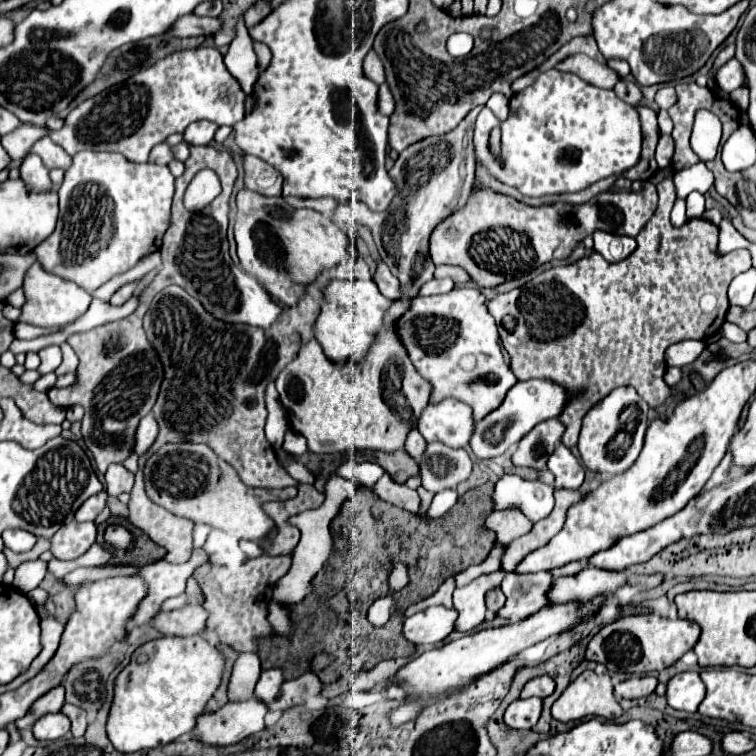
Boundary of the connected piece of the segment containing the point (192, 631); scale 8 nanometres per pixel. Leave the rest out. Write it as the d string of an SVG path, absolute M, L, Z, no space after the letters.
M182 607L174 611L160 611L154 615L152 625L162 635L196 635L204 629L206 611L202 607Z

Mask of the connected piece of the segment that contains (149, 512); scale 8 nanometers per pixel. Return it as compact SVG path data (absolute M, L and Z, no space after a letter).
M138 471L134 475L134 487L130 491L130 501L128 501L128 519L132 525L136 525L138 529L142 529L144 533L148 533L148 537L158 543L160 547L164 547L168 551L166 561L170 563L184 563L190 559L192 553L192 521L186 521L182 517L176 517L174 513L168 513L164 507L158 507L156 503L152 503L146 493L144 493L144 481L142 481L142 473Z

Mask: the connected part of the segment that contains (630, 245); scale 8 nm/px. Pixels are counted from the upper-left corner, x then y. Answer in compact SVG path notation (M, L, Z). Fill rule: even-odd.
M594 231L592 237L594 237L594 251L598 251L610 263L618 263L626 259L636 247L636 241L626 235Z

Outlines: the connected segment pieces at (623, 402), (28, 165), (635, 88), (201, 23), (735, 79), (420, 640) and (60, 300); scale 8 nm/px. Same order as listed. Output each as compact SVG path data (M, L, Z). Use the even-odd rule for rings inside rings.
M618 387L602 399L602 403L594 405L582 421L580 439L576 445L584 467L604 475L618 475L620 471L626 471L626 467L630 467L642 451L642 439L648 427L648 409L648 403L632 387ZM624 411L626 423L620 419Z
M28 155L20 165L20 177L26 181L30 191L48 191L54 187L48 177L48 169L38 155Z
M623 79L621 81L621 89L613 90L620 99L632 106L638 105L642 98L639 85L633 81ZM630 95L632 95L632 97L630 97Z
M194 13L182 15L168 31L172 37L194 37L194 35L212 35L220 31L222 21L216 17L198 17Z
M730 59L728 63L724 63L724 65L716 71L714 81L716 81L716 85L718 85L722 91L726 91L726 93L738 89L738 87L746 81L744 71L742 71L742 65L738 63L738 59Z
M426 607L404 621L404 637L414 645L436 645L454 631L458 611L446 607Z
M34 263L26 275L24 275L24 283L22 283L22 291L26 295L26 303L22 305L22 313L20 319L22 323L30 323L30 325L38 325L38 327L54 327L54 325L68 325L72 321L76 321L82 313L88 311L88 305L92 301L92 297L82 291L78 285L58 279L56 275L50 275L46 271L42 271L42 267L38 263Z

